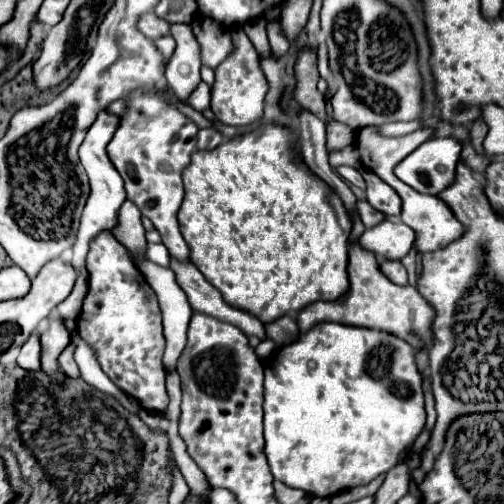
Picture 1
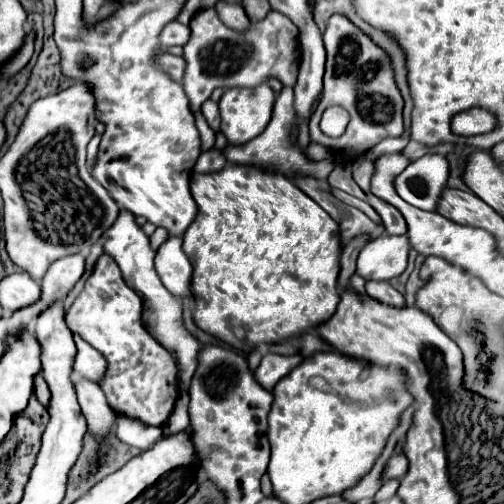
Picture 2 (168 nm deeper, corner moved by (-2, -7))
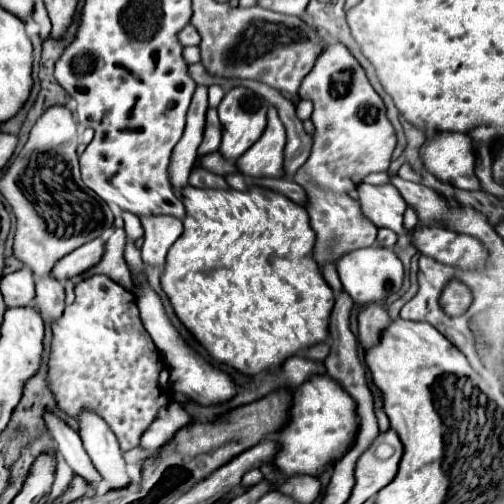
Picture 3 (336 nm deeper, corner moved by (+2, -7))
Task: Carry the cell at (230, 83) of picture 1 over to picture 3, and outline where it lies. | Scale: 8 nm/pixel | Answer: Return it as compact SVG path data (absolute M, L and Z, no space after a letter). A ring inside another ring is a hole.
M232 87L222 103L218 105L218 117L222 123L222 145L220 145L220 153L224 159L228 161L236 161L264 131L266 127L266 111L268 111L268 101L254 93L248 87Z

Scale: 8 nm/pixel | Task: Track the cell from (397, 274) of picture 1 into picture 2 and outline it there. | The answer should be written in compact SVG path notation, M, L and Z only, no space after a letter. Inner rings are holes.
M366 283L366 295L390 307L404 307L404 295L400 295L390 283Z

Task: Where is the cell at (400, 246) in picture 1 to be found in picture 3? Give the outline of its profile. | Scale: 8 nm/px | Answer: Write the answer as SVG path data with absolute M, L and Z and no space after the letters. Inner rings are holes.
M374 243L372 247L362 247L344 255L338 261L338 275L340 275L344 291L354 299L354 303L366 305L372 301L384 301L390 293L396 293L402 287L404 267L398 255L394 253L394 249L390 247L386 249Z

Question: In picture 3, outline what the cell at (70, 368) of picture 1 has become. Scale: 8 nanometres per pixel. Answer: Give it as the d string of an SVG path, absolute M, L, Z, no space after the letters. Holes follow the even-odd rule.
M88 409L80 411L76 419L84 449L92 459L94 467L98 469L98 473L104 477L104 487L108 489L126 487L130 483L130 477L126 473L120 443L116 443L116 435L112 435L112 429L104 425L94 411Z

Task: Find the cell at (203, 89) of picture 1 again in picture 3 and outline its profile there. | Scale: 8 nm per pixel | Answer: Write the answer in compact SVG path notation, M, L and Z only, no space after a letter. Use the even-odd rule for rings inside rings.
M214 107L208 109L206 113L206 129L204 129L204 141L202 145L198 147L198 155L204 155L204 153L210 153L210 151L218 151L220 147L220 121L218 121L218 113Z

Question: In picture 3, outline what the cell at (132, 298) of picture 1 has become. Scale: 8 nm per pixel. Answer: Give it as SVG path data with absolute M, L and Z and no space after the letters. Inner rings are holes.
M94 275L80 281L74 293L74 303L64 309L62 317L56 323L52 323L54 339L48 361L50 389L56 395L58 405L72 417L76 417L82 407L94 409L116 433L120 449L128 451L132 447L138 447L140 435L156 419L160 407L166 407L172 401L172 391L168 385L168 367L156 351L156 345L152 343L150 335L142 327L138 319L136 299L128 289L124 289L106 275Z

